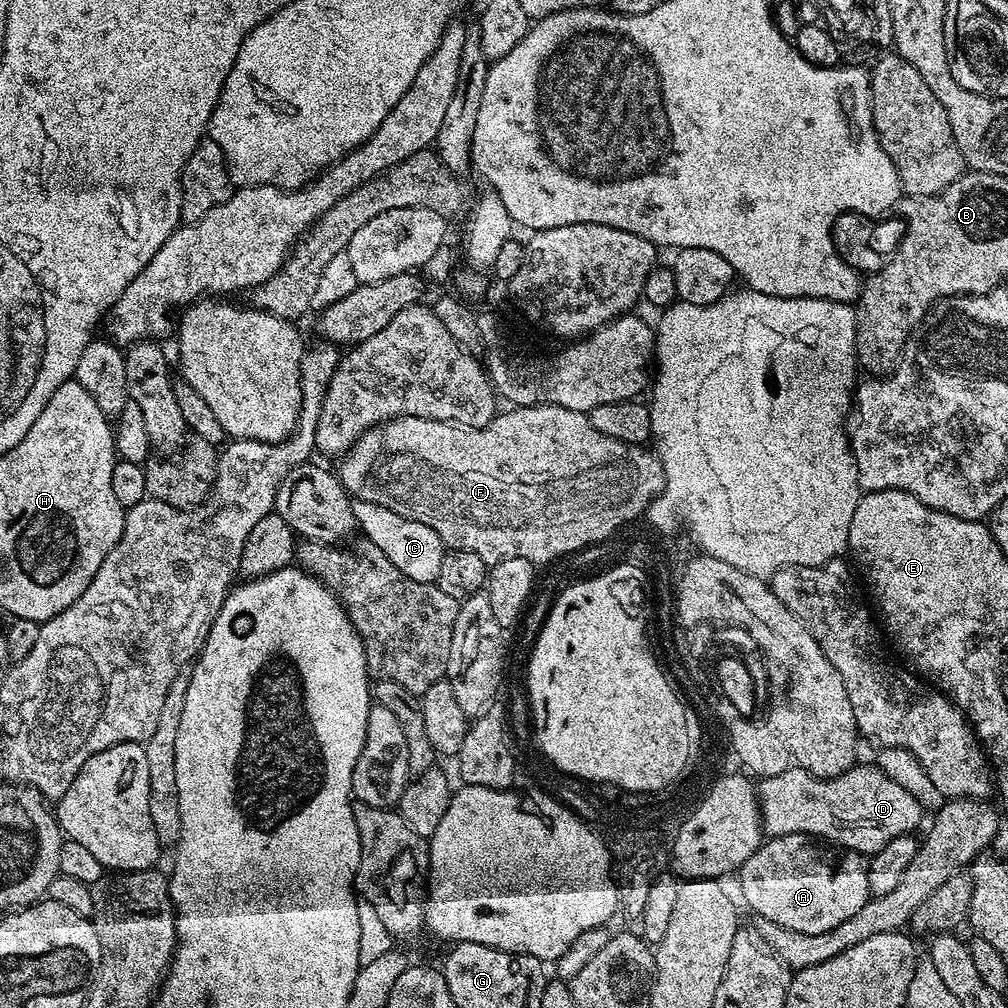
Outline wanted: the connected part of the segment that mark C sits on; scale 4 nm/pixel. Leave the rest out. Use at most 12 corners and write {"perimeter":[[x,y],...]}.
{"perimeter":[[352,500],[357,529],[406,578],[435,584],[446,545],[422,522]]}

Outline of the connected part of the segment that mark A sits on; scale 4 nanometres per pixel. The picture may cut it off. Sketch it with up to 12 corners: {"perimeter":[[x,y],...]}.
{"perimeter":[[765,839],[738,870],[759,919],[826,934],[870,898],[865,857]]}

